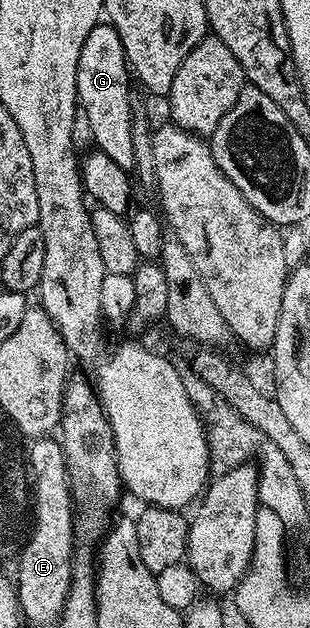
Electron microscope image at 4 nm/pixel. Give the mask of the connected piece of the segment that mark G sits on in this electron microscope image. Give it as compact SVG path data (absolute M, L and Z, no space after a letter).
M110 23L95 25L81 47L81 59L77 59L75 96L78 108L85 115L85 119L89 119L89 131L94 148L104 152L126 171L134 170L135 167L131 130L131 85L133 86L133 77L129 72L121 35L117 35Z

